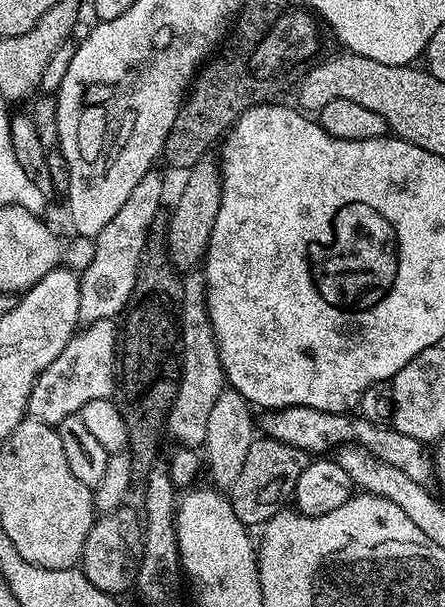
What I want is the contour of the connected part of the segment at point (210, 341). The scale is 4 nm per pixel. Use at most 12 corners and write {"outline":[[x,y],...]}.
{"outline":[[182,277],[182,374],[168,433],[208,435],[227,388],[206,310],[206,278]]}

